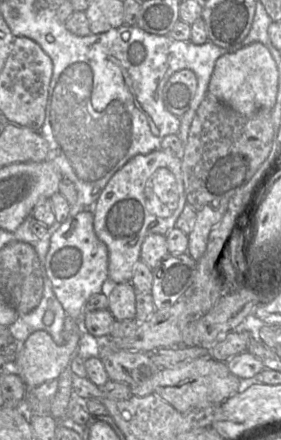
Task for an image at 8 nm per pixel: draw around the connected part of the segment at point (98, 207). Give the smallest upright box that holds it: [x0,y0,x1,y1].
[93,149,186,284]

